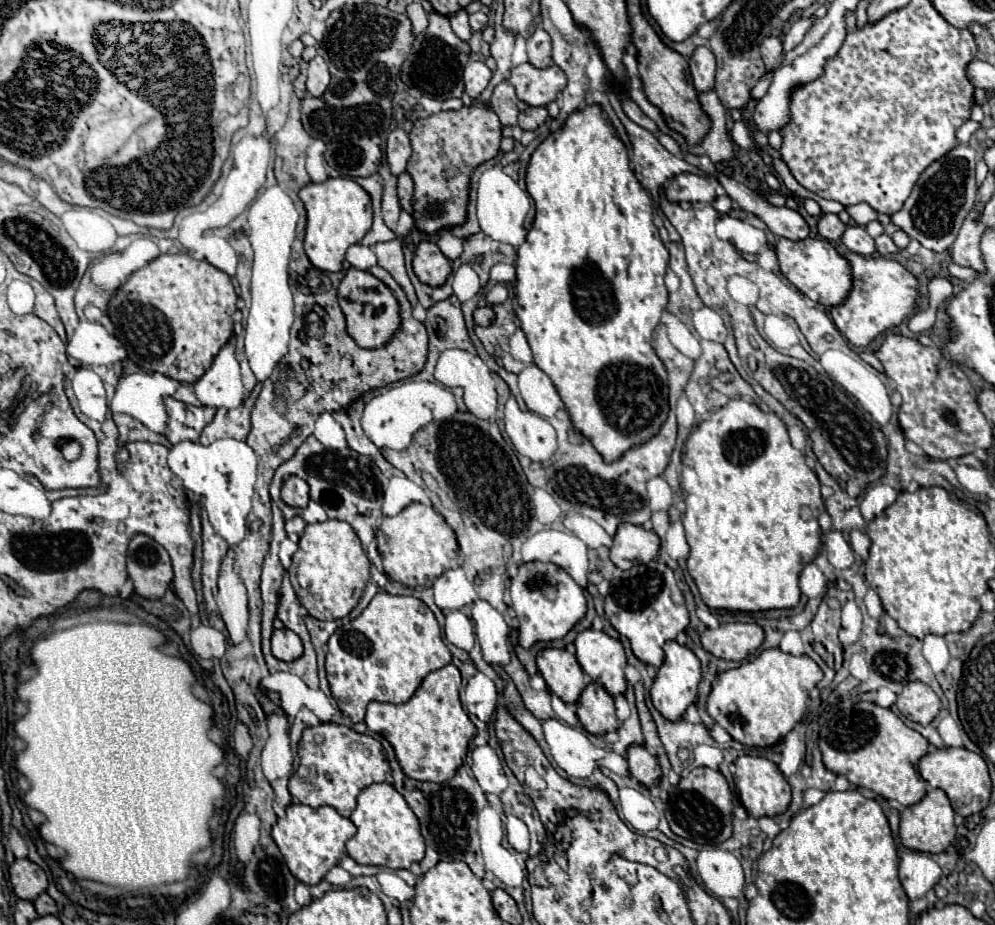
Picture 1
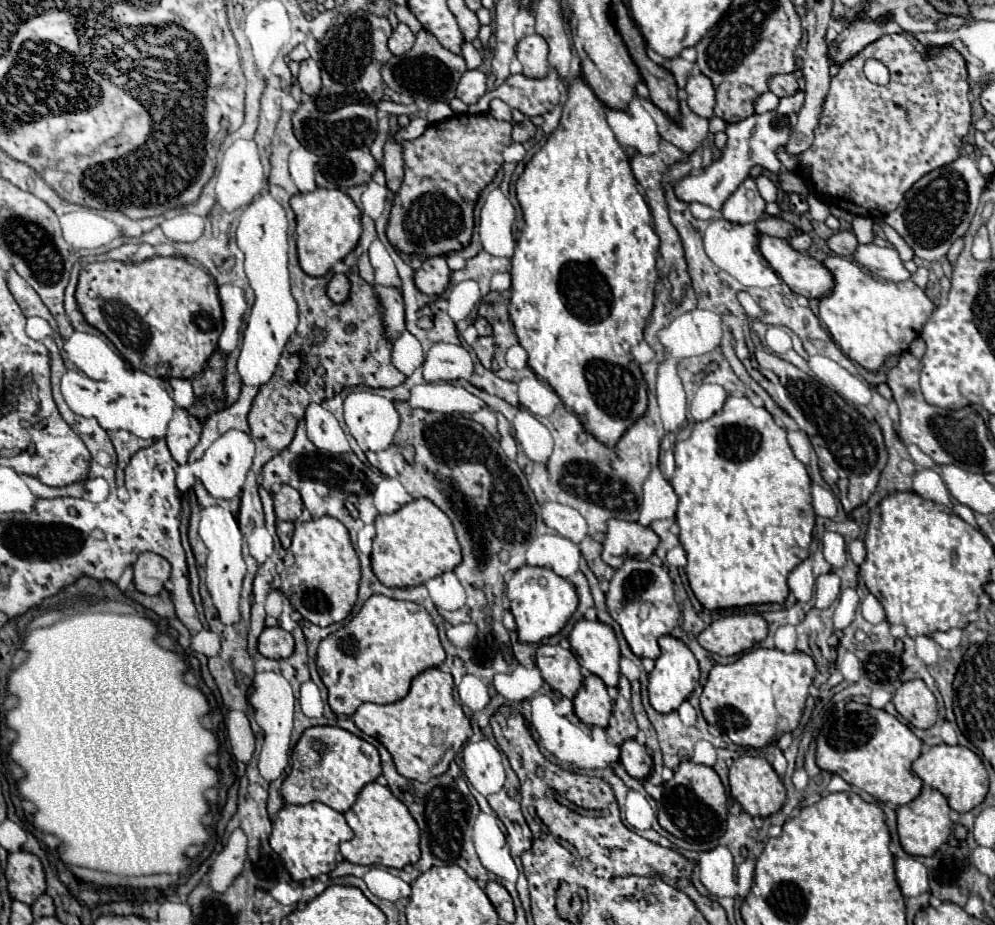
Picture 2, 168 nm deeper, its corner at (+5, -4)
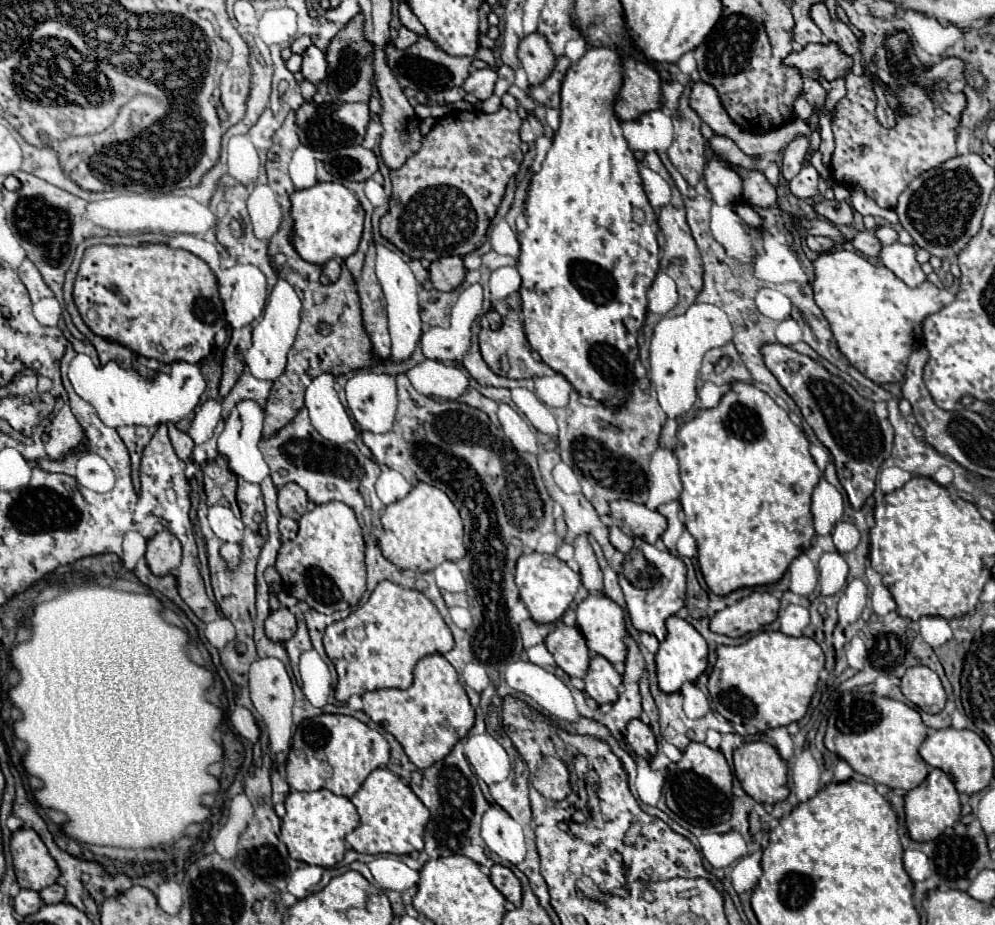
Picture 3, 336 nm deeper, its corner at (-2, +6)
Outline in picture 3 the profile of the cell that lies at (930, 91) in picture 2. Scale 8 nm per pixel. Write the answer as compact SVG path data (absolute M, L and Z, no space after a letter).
M849 72L845 76L845 82L847 96L837 102L837 116L833 122L835 152L831 160L831 176L835 182L845 186L861 186L867 196L871 196L881 208L893 210L899 194L911 184L913 178L955 156L957 126L959 116L965 108L965 96L963 92L951 94L947 90L943 100L943 116L937 118L933 112L933 96L919 86L907 84L907 80L901 76L897 80L899 84L905 84L905 88L897 90L901 98L887 94L887 102L895 112L897 106L903 104L905 108L917 108L917 114L905 118L897 114L897 126L889 130L883 128L875 118L873 78L855 76Z

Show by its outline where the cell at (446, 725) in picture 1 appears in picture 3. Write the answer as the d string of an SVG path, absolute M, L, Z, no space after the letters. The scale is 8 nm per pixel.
M423 656L415 666L415 680L407 690L381 688L363 694L363 712L403 746L407 758L417 768L429 768L443 760L455 742L467 736L475 722L475 712L469 704L465 688L459 682L455 668L441 656Z

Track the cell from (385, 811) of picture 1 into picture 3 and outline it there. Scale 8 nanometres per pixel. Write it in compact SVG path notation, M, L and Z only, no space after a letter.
M387 768L373 770L363 782L361 790L353 794L351 802L355 804L361 826L347 834L347 842L353 850L361 854L411 854L423 850L423 832L429 822L429 810L413 794L413 790Z

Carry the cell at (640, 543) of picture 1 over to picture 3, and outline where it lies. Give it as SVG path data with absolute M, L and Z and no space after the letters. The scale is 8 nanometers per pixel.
M617 500L611 504L611 520L615 526L619 526L627 536L643 538L649 544L655 544L655 540L665 532L665 518L657 510L649 510L643 504Z

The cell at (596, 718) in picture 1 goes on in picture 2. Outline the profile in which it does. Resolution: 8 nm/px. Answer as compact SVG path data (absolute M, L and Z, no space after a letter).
M598 676L584 678L582 688L574 698L574 712L586 726L608 728L612 700L606 692L604 682Z

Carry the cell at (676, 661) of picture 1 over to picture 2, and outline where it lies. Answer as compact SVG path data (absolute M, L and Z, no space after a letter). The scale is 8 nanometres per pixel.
M662 636L658 640L658 644L660 644L662 654L656 660L654 670L650 672L650 684L648 684L650 704L656 712L674 712L690 696L690 692L694 690L694 684L698 684L700 668L698 668L698 662L696 662L694 654L680 640L672 638L672 636Z

